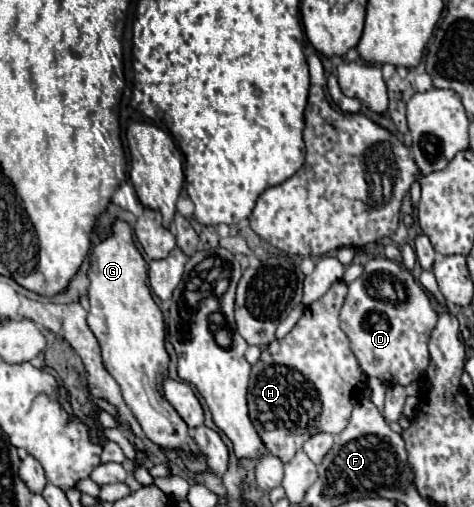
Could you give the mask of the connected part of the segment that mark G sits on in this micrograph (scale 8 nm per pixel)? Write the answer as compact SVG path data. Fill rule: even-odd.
M114 221L108 237L92 247L88 269L88 327L100 343L106 371L122 389L126 405L142 425L146 437L162 449L184 449L196 453L196 443L188 437L188 427L164 399L160 383L168 373L168 353L164 349L164 317L146 285L146 261L134 245L132 229L126 221Z

